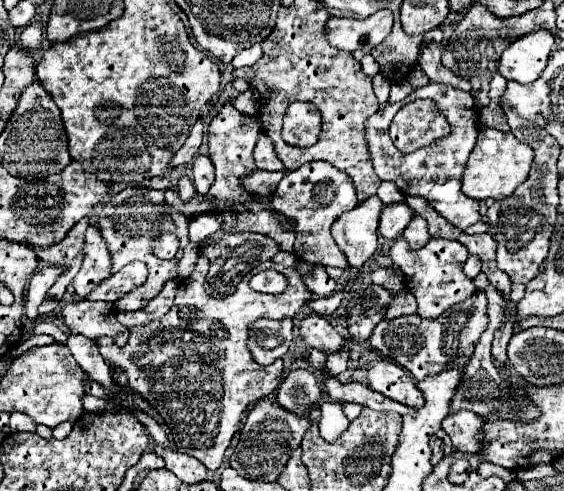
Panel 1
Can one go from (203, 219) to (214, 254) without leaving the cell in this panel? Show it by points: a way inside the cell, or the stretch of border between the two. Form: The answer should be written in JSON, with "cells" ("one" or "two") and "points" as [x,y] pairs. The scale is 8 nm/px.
{"cells":"two","points":[[199,245],[210,235],[221,229]]}

